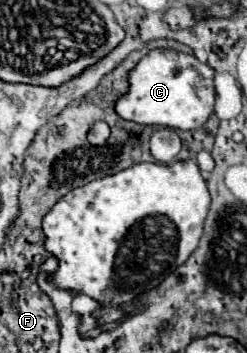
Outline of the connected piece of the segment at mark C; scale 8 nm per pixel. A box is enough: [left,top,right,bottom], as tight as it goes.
[115,50,215,130]

